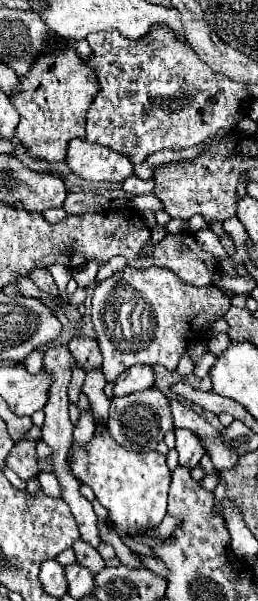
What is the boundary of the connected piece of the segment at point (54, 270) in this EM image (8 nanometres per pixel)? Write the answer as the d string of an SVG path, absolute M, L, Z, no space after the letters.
M54 264L49 268L49 271L51 272L55 283L57 284L60 292L60 294L57 296L57 299L59 299L59 302L61 302L61 292L65 291L69 280L72 278L72 269L69 269L64 265Z

